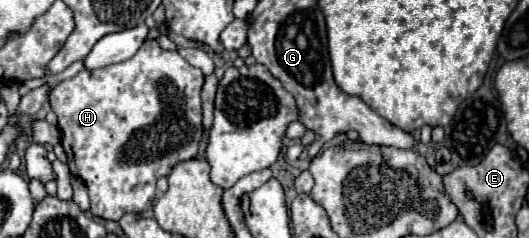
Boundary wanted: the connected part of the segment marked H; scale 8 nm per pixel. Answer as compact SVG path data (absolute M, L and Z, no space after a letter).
M146 39L144 45L138 49L138 53L132 59L116 63L116 65L110 65L110 67L100 67L100 69L94 69L94 71L82 69L76 77L66 79L66 81L58 83L52 89L50 105L52 105L52 111L58 115L58 127L60 127L60 133L62 133L62 147L64 147L64 151L68 155L68 165L70 165L72 175L80 177L88 187L88 195L90 195L90 203L92 203L90 205L92 215L96 215L100 219L120 221L120 217L126 215L126 213L142 213L142 211L146 211L152 205L154 197L156 197L156 181L158 181L158 177L168 175L174 165L178 165L180 161L192 159L198 153L198 145L200 145L200 139L202 139L202 97L200 97L202 83L204 83L204 75L202 75L200 69L192 67L176 51L160 49L156 39Z

